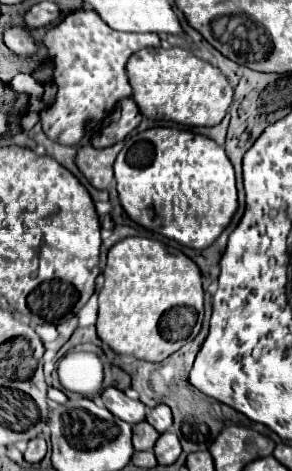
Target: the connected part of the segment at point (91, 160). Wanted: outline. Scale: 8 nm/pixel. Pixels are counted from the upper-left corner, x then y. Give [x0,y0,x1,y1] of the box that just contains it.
[75,141,123,191]

